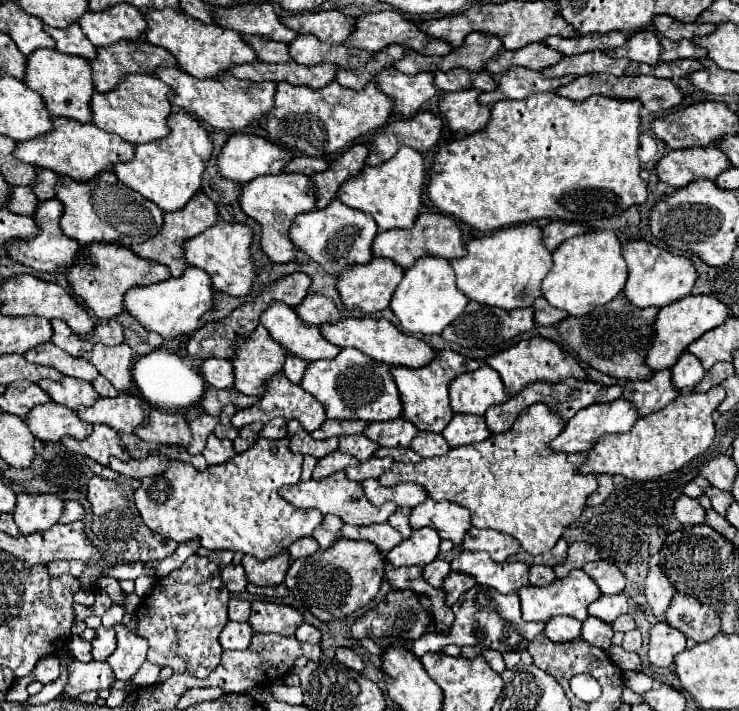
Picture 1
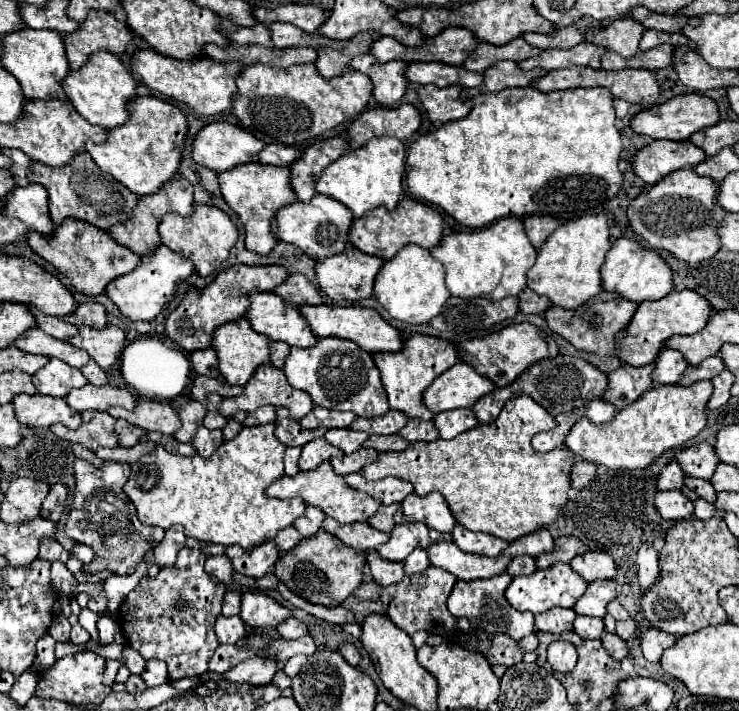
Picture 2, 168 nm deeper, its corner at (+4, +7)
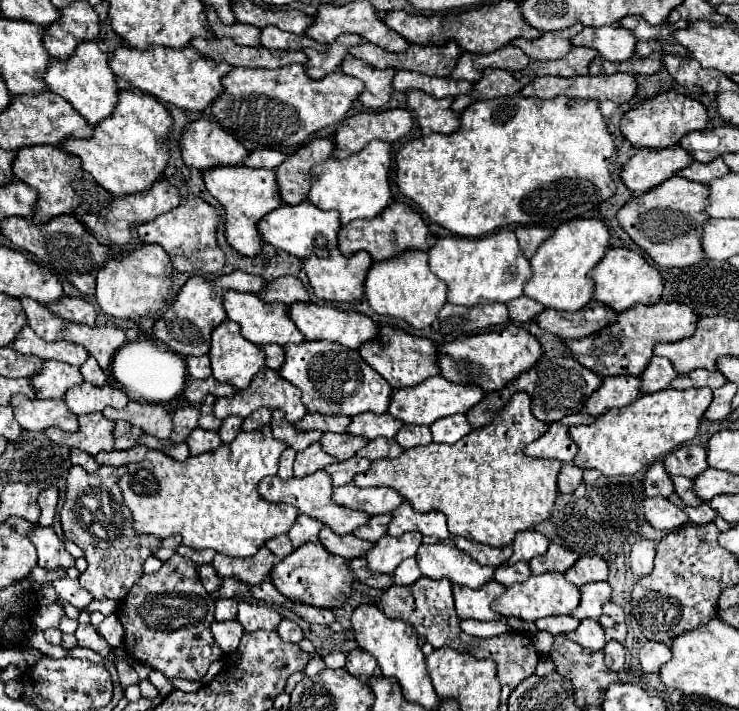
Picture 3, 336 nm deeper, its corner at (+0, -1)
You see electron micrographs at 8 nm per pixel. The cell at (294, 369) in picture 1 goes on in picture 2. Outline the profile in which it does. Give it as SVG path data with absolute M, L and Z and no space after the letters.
M272 341L272 343L270 343L270 363L272 363L274 367L278 365L278 369L282 369L288 353L290 353L290 345L280 343L280 341Z

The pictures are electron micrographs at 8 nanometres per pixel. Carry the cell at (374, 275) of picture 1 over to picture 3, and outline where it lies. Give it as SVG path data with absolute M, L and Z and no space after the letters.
M332 249L328 257L310 255L310 257L302 259L302 263L304 263L310 287L316 293L316 297L320 297L324 301L332 301L332 303L338 303L338 301L340 303L354 303L354 301L360 301L364 297L362 295L362 281L366 277L368 267L372 265L372 259L368 253L358 251L352 257L342 257L338 253L338 249Z

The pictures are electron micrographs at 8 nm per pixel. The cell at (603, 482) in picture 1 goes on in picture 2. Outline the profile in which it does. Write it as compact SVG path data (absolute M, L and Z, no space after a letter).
M576 461L574 463L574 469L570 473L570 479L572 479L572 487L574 489L584 489L590 485L590 481L596 477L596 465L594 463L588 463L588 461Z

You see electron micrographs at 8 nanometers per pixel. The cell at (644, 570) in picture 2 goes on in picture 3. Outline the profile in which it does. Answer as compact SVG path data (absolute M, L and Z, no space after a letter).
M638 539L632 545L632 551L630 551L630 569L632 569L634 575L642 577L642 575L650 573L652 565L654 565L654 551L656 551L656 541Z

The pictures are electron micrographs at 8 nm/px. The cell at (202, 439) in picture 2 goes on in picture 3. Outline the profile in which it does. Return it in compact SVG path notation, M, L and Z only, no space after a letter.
M196 427L188 437L186 437L186 445L190 447L190 455L200 455L206 451L214 451L220 445L220 435L216 431L204 431L200 427Z

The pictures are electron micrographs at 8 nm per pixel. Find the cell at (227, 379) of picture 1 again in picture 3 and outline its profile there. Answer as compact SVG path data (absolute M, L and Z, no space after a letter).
M200 355L200 357L186 357L186 369L194 379L206 379L212 375L210 371L210 359L208 355Z

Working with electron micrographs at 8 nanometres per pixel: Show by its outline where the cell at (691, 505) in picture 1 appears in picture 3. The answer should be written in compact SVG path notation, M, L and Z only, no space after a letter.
M652 497L646 499L644 503L644 515L646 521L660 531L674 531L680 529L682 525L688 523L688 517L682 509L678 509L674 503L670 503L664 497Z

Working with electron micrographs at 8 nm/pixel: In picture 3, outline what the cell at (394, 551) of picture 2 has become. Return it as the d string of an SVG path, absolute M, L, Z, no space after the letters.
M418 531L406 533L402 537L384 535L374 543L374 549L366 551L364 559L374 573L392 573L404 559L414 557L418 547L422 545L422 535Z

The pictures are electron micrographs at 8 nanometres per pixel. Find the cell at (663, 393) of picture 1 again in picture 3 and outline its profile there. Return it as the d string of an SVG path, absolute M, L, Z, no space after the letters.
M630 375L604 377L600 389L588 397L588 401L584 405L584 413L598 417L612 407L630 405L638 395L640 395L638 377L630 377Z

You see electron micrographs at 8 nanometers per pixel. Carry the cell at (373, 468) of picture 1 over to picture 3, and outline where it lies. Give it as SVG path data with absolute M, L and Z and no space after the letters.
M350 457L346 461L340 461L340 463L334 463L334 465L326 465L326 471L332 477L332 485L338 487L338 485L350 483L356 473L362 473L368 467L370 467L368 459L364 459L364 457Z

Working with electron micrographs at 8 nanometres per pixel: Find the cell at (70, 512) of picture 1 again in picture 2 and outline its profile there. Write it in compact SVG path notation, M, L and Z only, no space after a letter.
M52 485L50 493L46 495L46 501L42 505L40 517L46 517L50 521L58 521L60 515L68 509L68 489L66 485Z

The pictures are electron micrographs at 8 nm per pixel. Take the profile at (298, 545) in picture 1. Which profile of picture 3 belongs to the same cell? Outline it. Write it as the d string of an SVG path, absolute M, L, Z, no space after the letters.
M278 535L278 537L272 537L266 541L266 547L278 557L278 559L284 559L286 555L290 555L294 551L294 547L290 545L290 539L288 535Z

